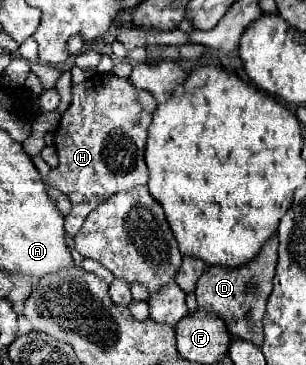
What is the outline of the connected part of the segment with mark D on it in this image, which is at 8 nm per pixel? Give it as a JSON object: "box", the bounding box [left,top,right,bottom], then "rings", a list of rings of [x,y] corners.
{"box":[196,234,278,346],"rings":[[[272,234],[262,250],[244,266],[224,268],[224,266],[206,266],[196,284],[198,306],[206,312],[218,314],[232,336],[254,342],[256,346],[264,344],[264,326],[262,318],[266,312],[266,302],[272,292],[272,278],[278,260],[278,236]]]}

